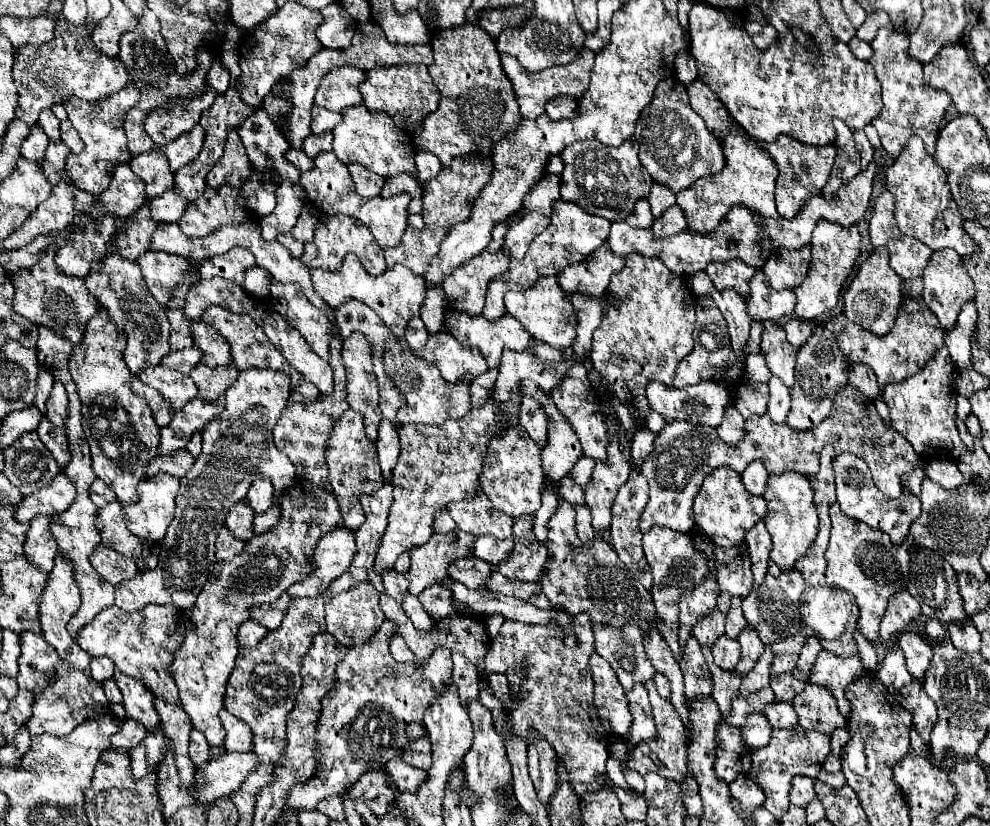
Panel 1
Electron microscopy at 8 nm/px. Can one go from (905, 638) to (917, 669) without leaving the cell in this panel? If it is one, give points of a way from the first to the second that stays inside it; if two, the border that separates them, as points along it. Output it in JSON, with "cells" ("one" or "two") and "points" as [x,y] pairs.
{"cells":"one","points":[[913,654]]}

